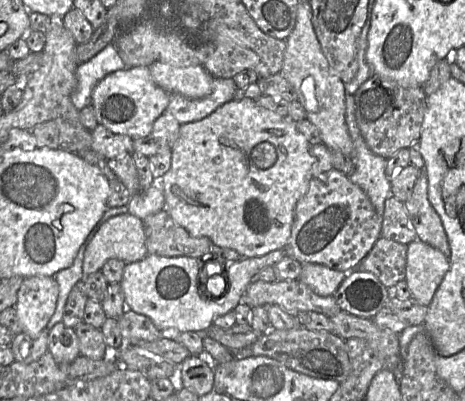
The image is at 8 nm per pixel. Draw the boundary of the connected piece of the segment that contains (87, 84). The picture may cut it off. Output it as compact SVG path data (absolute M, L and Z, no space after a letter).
M113 43L107 45L89 61L80 64L76 70L77 85L71 95L75 108L80 111L92 105L92 91L96 84L107 75L125 68Z

